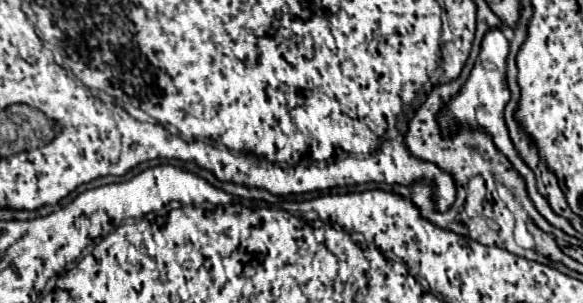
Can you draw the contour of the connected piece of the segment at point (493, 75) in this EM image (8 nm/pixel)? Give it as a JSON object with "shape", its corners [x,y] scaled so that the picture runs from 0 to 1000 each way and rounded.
{"shape":[[[842,89],[828,135],[825,135],[825,168],[822,168],[822,188],[815,201],[815,221],[808,228],[808,248],[804,261],[794,274],[794,287],[787,294],[787,307],[780,320],[774,320],[753,366],[750,380],[750,406],[756,419],[756,439],[763,452],[777,452],[784,446],[791,426],[828,426],[832,439],[842,446],[849,485],[870,518],[870,531],[880,545],[880,558],[901,591],[901,617],[904,617],[904,644],[907,657],[914,663],[918,690],[955,756],[966,762],[966,716],[952,710],[938,670],[938,657],[931,657],[925,637],[921,637],[921,617],[918,617],[918,578],[914,564],[890,525],[873,446],[870,446],[870,419],[863,406],[863,353],[866,340],[873,333],[873,300],[870,300],[870,274],[863,274],[863,248],[866,248],[866,195],[870,195],[870,175],[873,175],[873,135],[866,129],[863,102],[856,89]]]}

